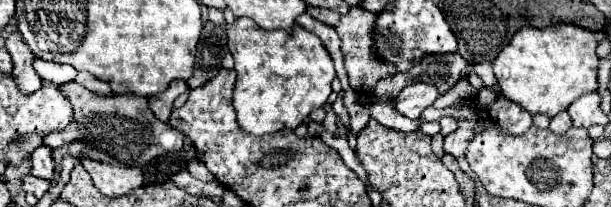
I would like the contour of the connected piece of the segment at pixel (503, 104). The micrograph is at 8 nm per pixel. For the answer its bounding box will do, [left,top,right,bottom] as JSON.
[490,86,532,134]

